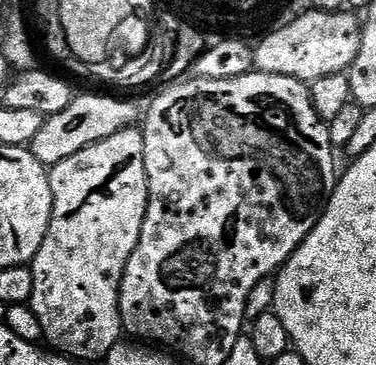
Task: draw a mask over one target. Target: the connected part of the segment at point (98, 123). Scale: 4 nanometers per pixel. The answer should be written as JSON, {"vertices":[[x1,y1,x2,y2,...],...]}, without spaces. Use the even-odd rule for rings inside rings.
{"vertices":[[78,93,63,108,63,112,55,112,46,117,43,128,35,135,31,149,35,160,42,162,46,168,51,168,67,156,75,156,75,152,83,152,91,144,99,140,107,140,107,136,115,136,115,132,136,127,139,122,139,110,133,102,124,102,121,98,112,98,109,94]]}

